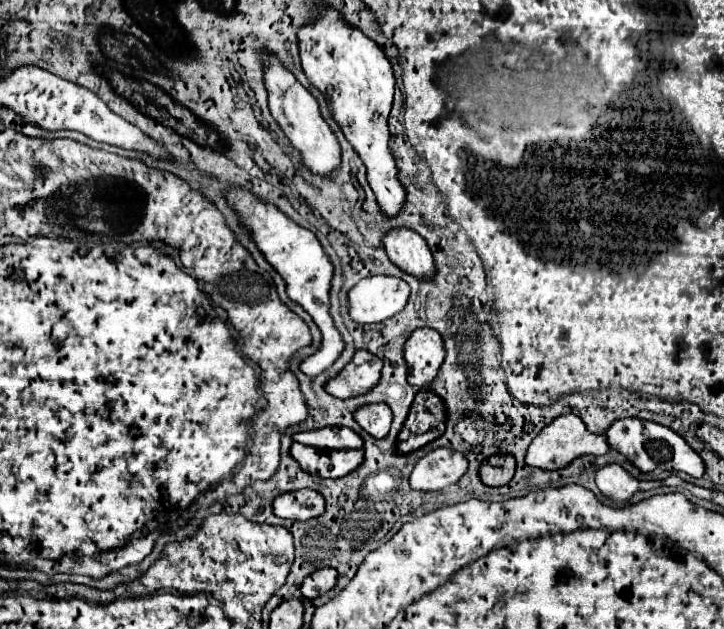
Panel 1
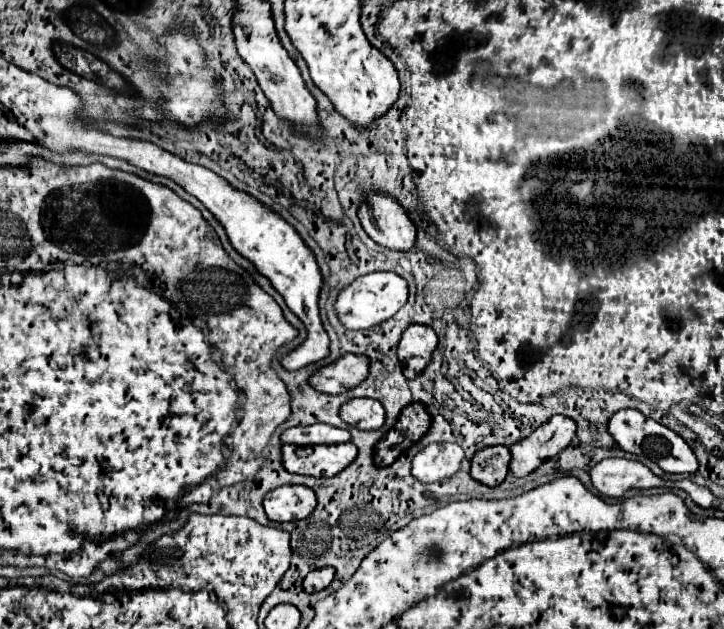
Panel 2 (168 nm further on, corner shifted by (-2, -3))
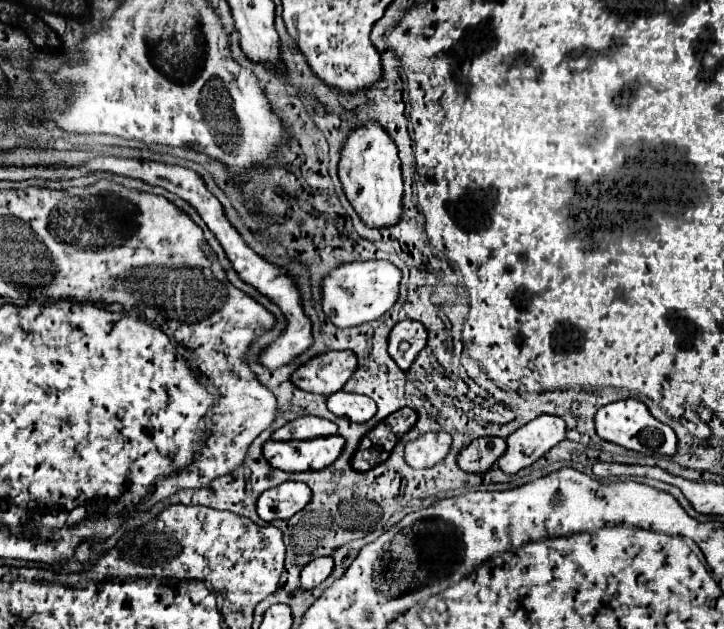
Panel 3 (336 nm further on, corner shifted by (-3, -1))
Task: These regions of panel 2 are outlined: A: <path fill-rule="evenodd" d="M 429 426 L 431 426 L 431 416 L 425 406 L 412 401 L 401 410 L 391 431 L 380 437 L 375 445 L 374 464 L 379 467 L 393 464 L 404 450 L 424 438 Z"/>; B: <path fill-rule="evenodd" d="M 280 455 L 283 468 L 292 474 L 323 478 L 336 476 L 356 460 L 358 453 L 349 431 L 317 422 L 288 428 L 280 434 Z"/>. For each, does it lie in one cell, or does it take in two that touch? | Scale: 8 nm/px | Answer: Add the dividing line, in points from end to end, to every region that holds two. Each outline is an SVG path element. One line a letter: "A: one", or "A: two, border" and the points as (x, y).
A: one
B: two, border (350, 441), (329, 444), (318, 443), (314, 445), (281, 444)

